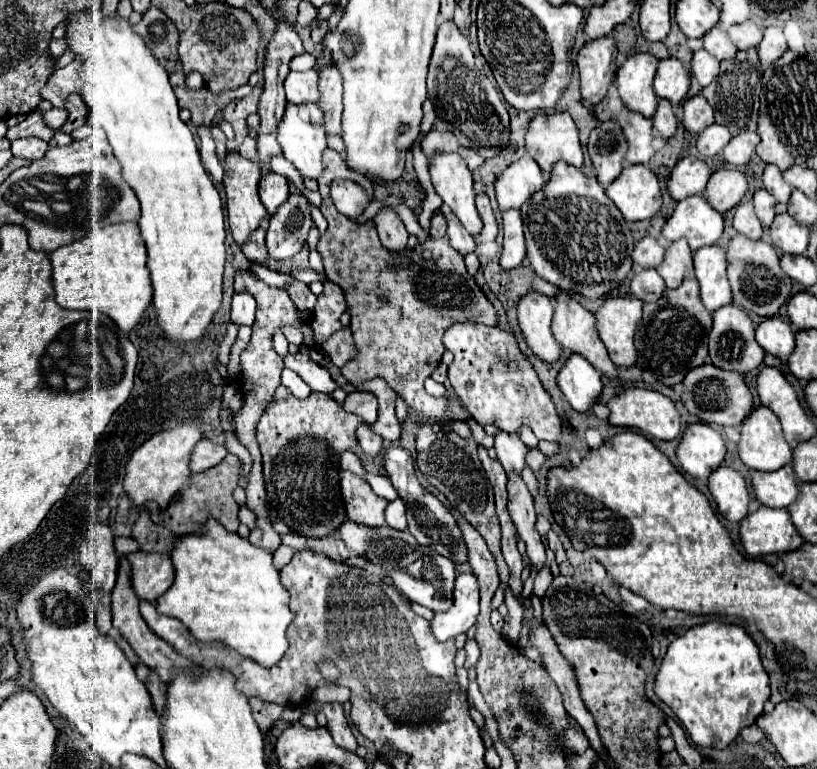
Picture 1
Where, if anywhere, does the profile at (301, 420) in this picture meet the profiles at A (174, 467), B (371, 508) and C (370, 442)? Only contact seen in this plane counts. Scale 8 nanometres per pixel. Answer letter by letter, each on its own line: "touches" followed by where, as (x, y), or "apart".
A: apart
B: touches (342, 496)
C: touches (357, 431)

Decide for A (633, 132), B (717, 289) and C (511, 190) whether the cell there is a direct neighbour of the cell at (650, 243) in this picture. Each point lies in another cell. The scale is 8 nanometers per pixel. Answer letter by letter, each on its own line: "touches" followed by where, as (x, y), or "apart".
A: apart
B: apart
C: apart

